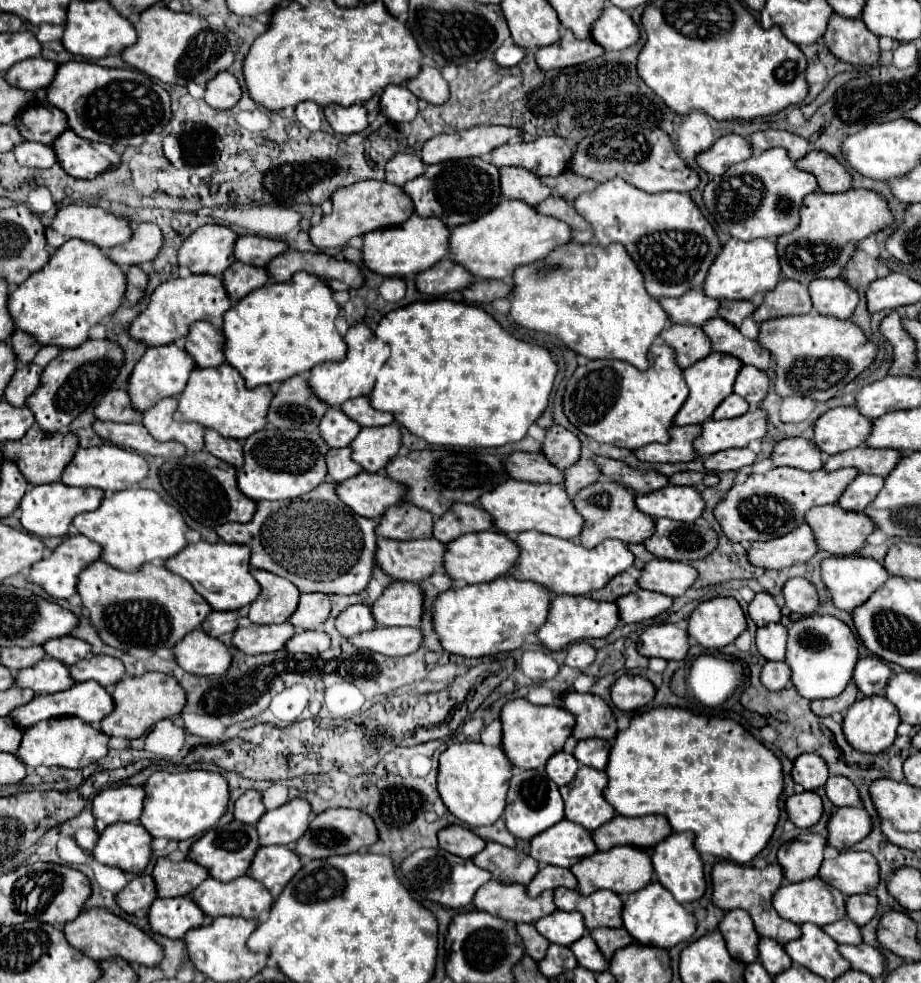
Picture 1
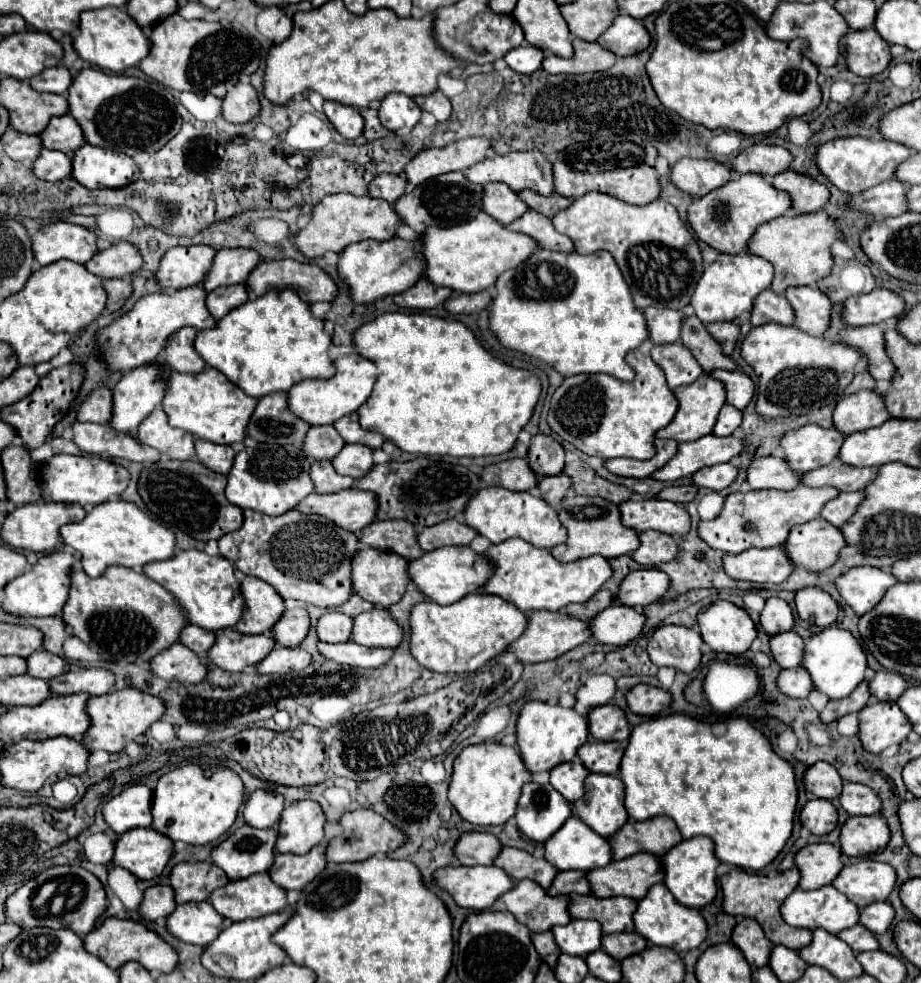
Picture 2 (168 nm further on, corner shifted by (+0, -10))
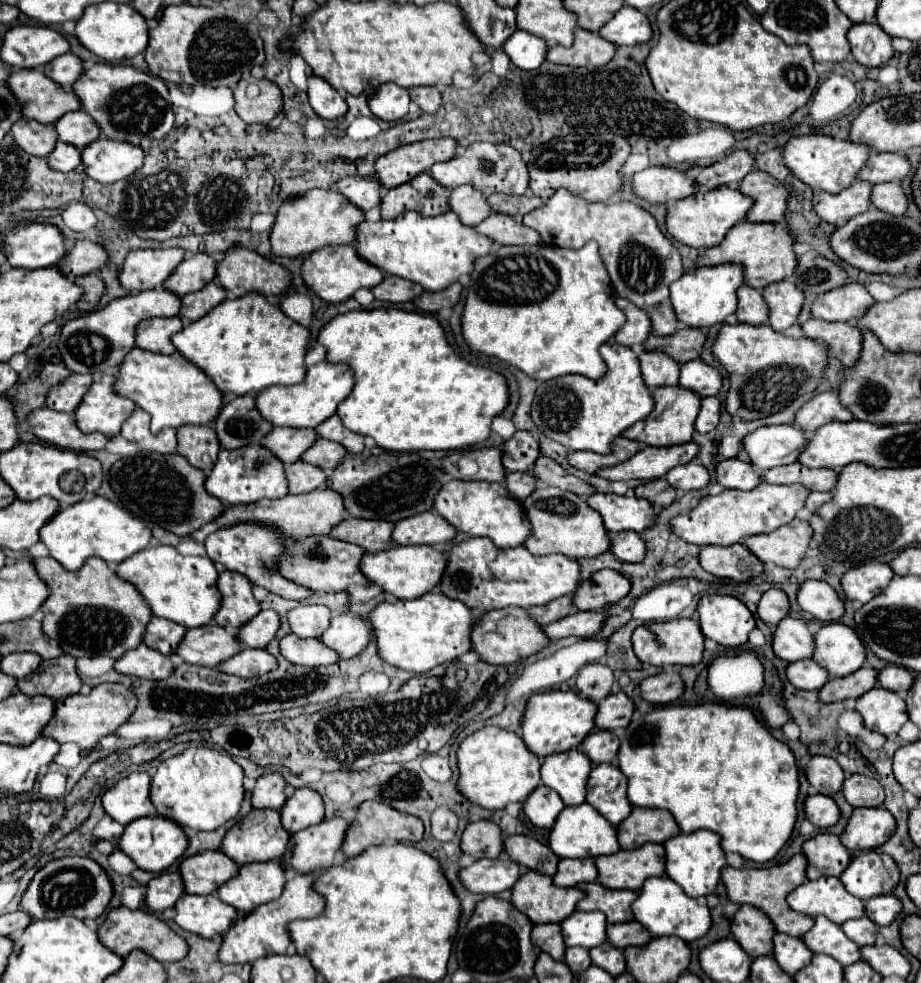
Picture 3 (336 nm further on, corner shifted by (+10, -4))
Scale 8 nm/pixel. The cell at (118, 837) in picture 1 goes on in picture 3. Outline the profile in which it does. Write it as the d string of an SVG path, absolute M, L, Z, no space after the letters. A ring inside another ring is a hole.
M144 816L144 818L138 818L130 824L126 824L126 828L120 836L120 842L118 842L118 848L126 856L130 856L140 870L148 870L148 872L156 872L156 874L166 870L170 864L174 864L182 856L186 846L188 846L188 838L184 836L182 828L174 826L174 822L166 822L166 818L158 818L158 816Z

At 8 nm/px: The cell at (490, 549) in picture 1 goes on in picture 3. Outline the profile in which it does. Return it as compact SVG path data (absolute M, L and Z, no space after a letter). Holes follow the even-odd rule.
M394 546L390 550L376 552L376 554L368 552L362 558L360 570L366 574L366 578L372 584L380 586L384 592L390 592L402 600L412 600L412 598L418 598L420 594L428 594L436 586L440 586L438 582L442 582L446 564L448 564L446 556L438 550L434 550L432 546Z

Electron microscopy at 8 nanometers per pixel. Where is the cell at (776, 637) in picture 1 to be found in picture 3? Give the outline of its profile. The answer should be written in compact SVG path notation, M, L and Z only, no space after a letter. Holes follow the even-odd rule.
M786 616L774 630L772 650L778 658L786 662L796 662L802 658L810 658L814 650L814 640L810 628L798 620Z

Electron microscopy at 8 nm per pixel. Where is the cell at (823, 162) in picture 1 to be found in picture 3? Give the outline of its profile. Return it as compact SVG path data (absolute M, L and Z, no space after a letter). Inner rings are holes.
M754 170L740 182L740 190L756 200L756 204L750 208L750 214L746 216L748 220L780 222L786 214L790 192L774 176L762 170Z

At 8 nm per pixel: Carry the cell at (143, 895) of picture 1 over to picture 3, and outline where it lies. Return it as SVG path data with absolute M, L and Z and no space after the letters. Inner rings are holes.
M164 872L156 878L152 878L146 884L146 906L152 912L162 912L164 908L172 908L174 902L184 894L182 880L178 872Z

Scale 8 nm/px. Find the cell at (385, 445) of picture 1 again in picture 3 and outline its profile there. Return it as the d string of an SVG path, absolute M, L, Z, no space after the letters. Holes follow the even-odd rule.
M318 438L318 442L314 442L310 446L310 450L306 450L302 454L302 460L322 468L322 470L334 470L346 456L348 452L338 444L338 442L332 442L332 440L324 440L324 438Z

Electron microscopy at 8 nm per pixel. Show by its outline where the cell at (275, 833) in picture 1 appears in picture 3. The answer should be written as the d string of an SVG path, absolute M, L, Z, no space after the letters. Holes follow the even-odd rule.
M296 788L294 796L286 800L280 814L282 814L282 828L290 834L316 826L324 818L322 796L312 788Z

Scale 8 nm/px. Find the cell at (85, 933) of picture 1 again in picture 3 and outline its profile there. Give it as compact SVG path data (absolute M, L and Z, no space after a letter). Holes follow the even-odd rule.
M114 908L108 912L104 924L98 928L98 938L100 942L112 950L114 954L118 954L120 958L124 958L126 954L130 954L132 950L142 950L146 952L148 956L156 958L158 962L162 964L168 964L168 962L178 962L186 956L188 952L188 946L186 942L176 936L166 922L158 920L156 916L152 914L146 914L142 910L128 910L128 908Z

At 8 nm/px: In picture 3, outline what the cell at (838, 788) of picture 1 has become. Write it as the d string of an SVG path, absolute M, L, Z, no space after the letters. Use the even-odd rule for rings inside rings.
M852 774L842 784L842 794L848 800L850 806L864 806L864 808L876 808L884 800L884 792L880 790L880 782L876 778Z

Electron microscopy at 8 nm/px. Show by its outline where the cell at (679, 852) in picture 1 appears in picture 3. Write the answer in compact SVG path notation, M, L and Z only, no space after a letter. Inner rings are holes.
M696 830L690 834L680 832L678 836L670 838L664 842L666 850L666 874L690 896L708 896L714 892L718 880L720 880L720 870L726 864L724 852L720 848L720 838L714 832L706 830Z

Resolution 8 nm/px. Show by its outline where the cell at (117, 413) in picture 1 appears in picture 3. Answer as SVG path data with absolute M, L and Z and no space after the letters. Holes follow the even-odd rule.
M72 374L68 376L62 384L54 386L50 392L48 392L48 408L54 408L58 412L74 412L84 394L88 392L92 384L92 376L90 374Z

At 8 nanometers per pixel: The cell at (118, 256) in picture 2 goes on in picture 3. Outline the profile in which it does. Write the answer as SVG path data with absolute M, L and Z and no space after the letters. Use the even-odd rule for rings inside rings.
M78 240L68 250L66 258L58 264L58 268L66 272L70 280L74 280L78 276L98 272L98 268L102 268L106 262L108 262L108 252L102 244L90 240Z

